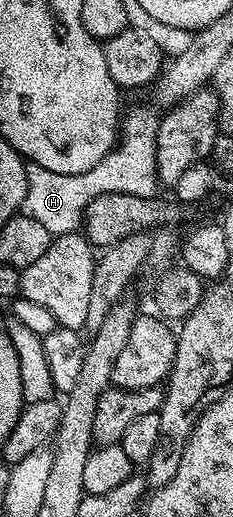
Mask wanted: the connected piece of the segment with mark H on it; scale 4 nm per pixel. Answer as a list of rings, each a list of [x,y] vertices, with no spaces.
[[[151,103],[147,107],[139,105],[130,112],[128,110],[119,129],[117,146],[82,175],[52,173],[36,165],[30,166],[26,170],[27,197],[24,198],[22,214],[38,221],[50,235],[56,237],[76,232],[82,224],[86,207],[99,196],[129,193],[132,196],[154,198],[159,188],[156,137],[160,118],[160,110]]]

